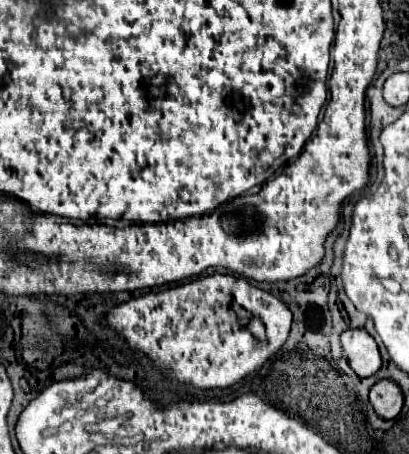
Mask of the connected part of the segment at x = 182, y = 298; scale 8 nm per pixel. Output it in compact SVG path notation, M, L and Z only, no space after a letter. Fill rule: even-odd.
M212 274L120 304L108 312L104 322L122 334L130 346L152 358L162 374L202 390L228 388L258 370L258 366L262 366L262 362L266 362L266 358L270 358L270 354L274 354L288 338L292 312L282 300L270 292L262 292L264 290L258 290L238 276ZM232 300L244 310L254 304L254 310L250 312L264 322L266 342L254 338L246 322L240 322L236 312L230 310Z

